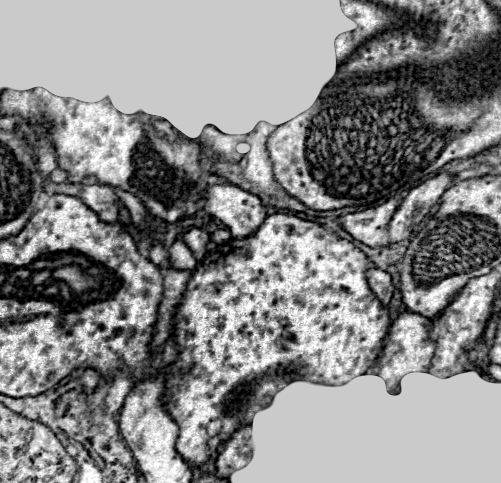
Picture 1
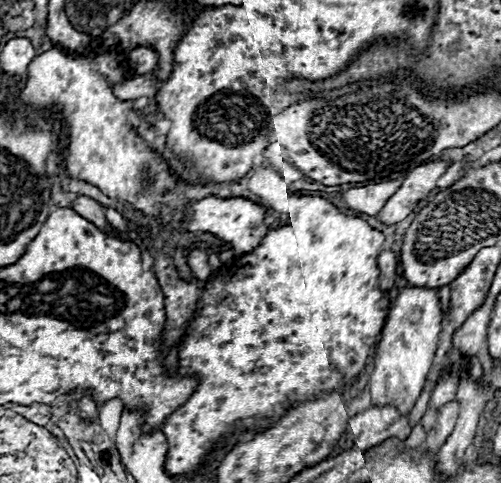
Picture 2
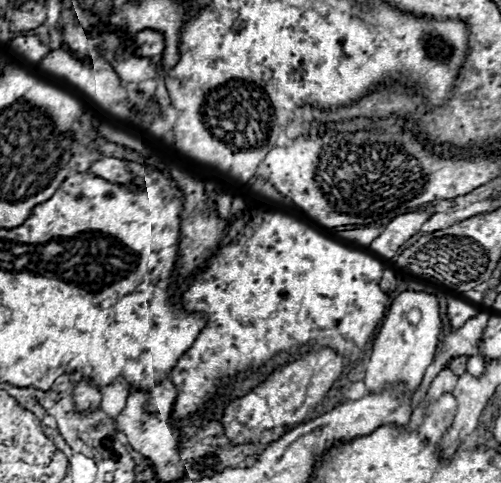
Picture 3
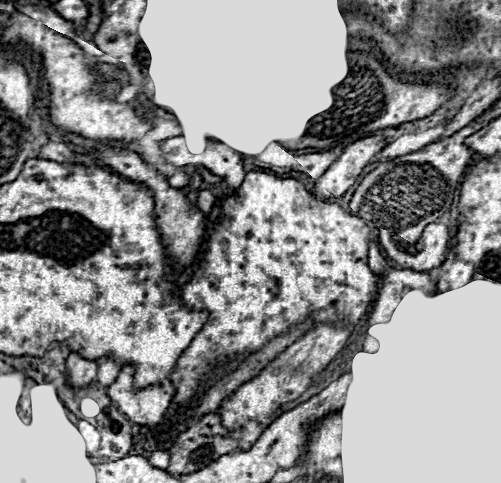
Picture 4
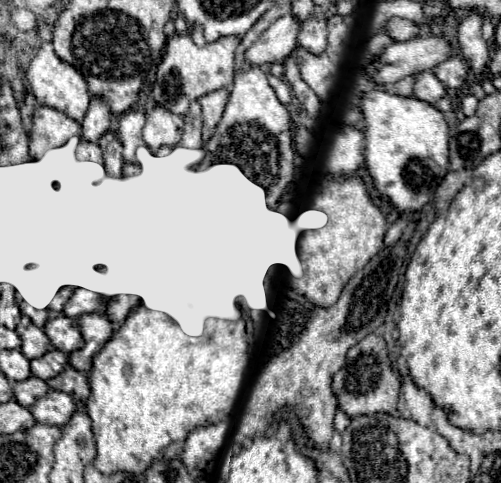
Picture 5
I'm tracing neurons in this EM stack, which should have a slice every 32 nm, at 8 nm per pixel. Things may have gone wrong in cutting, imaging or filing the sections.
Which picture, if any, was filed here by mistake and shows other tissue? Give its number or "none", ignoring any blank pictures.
5

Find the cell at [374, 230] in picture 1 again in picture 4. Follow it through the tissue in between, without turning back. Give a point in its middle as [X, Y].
[313, 166]

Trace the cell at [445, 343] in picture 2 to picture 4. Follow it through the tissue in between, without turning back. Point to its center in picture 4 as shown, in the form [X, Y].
[455, 278]

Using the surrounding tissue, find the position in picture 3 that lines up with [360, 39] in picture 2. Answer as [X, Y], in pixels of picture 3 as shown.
[382, 62]

